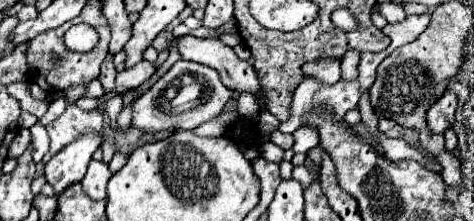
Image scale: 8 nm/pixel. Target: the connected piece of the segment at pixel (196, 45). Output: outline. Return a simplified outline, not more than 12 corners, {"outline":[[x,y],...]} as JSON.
{"outline":[[184,35],[182,59],[216,69],[228,89],[264,97],[256,69],[218,39]]}

